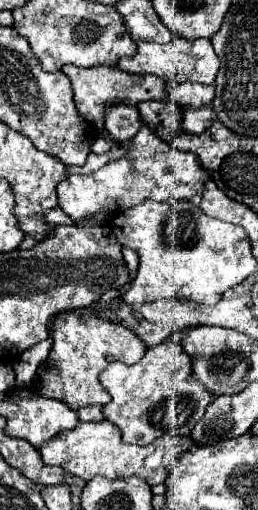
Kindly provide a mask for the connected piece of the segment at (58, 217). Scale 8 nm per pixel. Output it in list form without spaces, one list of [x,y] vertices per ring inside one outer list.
[[[53,207],[49,211],[45,211],[43,215],[43,223],[45,225],[71,225],[71,217],[67,217],[67,213],[63,213],[63,209]]]

